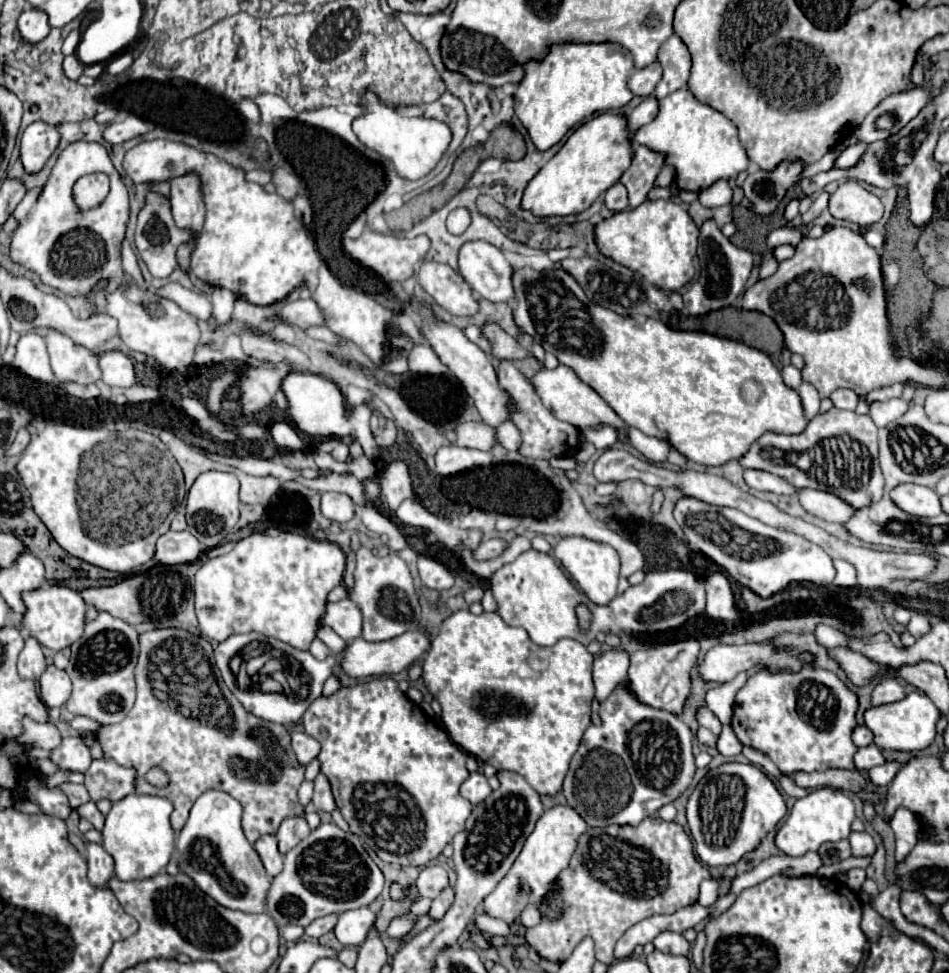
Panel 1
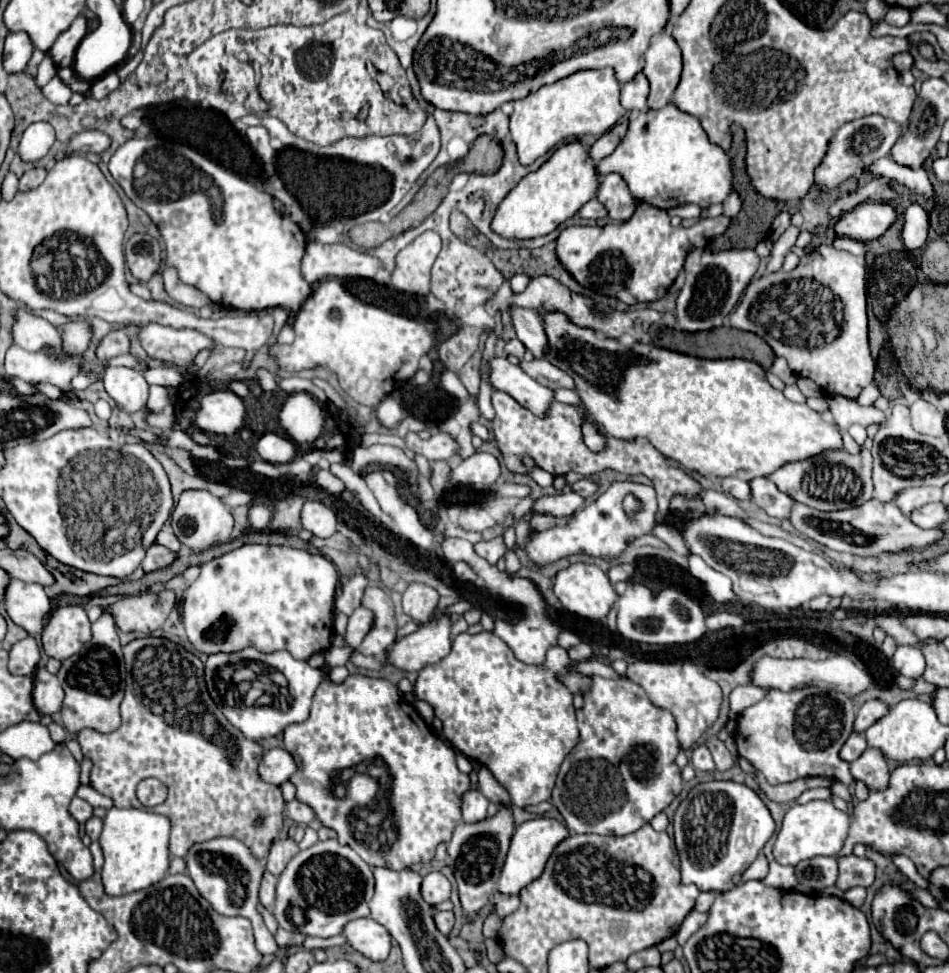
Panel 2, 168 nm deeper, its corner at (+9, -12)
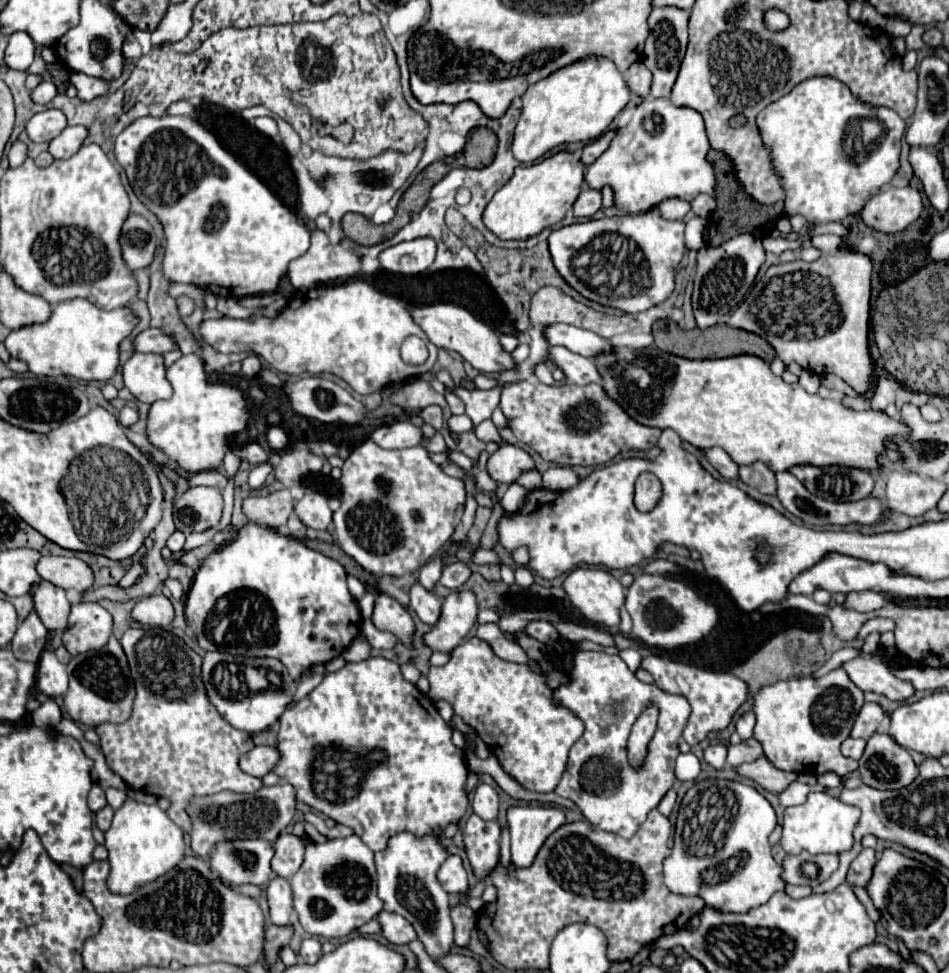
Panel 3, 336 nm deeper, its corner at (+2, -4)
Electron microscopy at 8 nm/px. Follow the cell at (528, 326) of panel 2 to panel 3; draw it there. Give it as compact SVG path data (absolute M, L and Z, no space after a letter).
M553 323L545 327L545 339L549 345L563 345L569 351L583 355L583 357L593 357L601 351L611 349L611 343L595 335L593 331L579 329L575 325L565 325L565 323Z

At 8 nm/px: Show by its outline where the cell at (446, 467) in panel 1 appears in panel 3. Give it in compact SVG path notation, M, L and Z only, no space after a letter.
M501 445L493 455L487 459L487 473L497 481L497 483L513 483L521 471L533 469L533 459L519 447L515 445Z

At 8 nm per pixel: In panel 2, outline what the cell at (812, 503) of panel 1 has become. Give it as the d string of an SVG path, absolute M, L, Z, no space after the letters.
M756 477L750 481L750 491L752 491L752 501L764 509L768 515L786 519L792 507L792 497L782 493L768 477Z

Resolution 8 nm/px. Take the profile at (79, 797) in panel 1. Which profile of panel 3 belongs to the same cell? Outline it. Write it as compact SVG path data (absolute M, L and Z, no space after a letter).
M93 785L93 787L91 787L91 791L89 791L89 795L87 795L87 805L89 805L89 809L91 809L93 813L97 813L99 809L103 809L103 807L107 805L107 801L105 801L105 791L103 791L99 785Z

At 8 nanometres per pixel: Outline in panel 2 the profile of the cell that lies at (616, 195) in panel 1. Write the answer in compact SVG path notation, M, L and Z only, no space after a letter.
M590 199L590 201L578 211L578 217L584 217L584 219L600 219L600 217L606 217L606 209L604 209L604 205L600 205L596 199Z

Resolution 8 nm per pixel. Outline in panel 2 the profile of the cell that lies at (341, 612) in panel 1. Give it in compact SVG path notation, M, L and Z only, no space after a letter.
M358 607L352 617L348 619L348 629L346 629L346 641L352 647L358 647L360 641L366 637L366 633L374 627L374 613L366 607Z

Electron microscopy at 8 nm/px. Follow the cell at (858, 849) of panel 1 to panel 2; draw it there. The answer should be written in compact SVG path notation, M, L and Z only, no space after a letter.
M848 855L848 857L840 857L838 865L840 865L840 875L838 875L836 885L842 891L856 887L856 885L870 887L874 883L874 863L870 859Z

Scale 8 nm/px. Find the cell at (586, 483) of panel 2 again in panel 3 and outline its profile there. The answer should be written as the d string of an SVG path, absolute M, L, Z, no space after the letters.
M553 467L543 473L543 489L549 491L565 491L575 487L581 477L571 467Z

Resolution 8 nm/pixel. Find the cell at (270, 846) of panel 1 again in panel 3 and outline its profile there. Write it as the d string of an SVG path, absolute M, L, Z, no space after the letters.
M275 875L267 885L267 901L271 909L271 921L275 925L287 925L293 911L293 891L289 881Z

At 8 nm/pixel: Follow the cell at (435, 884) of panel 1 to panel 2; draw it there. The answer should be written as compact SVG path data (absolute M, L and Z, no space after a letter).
M440 871L428 873L422 881L422 895L430 905L438 905L442 901L448 901L450 891L452 891L452 885L450 885L448 877L442 875Z

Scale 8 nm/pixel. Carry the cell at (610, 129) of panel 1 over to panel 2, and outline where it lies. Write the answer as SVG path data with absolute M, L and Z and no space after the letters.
M566 143L538 169L522 177L494 211L490 229L506 239L534 239L552 233L558 225L578 213L598 191L598 173L584 143Z

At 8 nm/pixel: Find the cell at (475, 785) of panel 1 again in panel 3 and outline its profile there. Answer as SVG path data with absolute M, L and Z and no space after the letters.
M479 783L471 807L473 807L473 813L479 815L481 819L485 819L485 821L495 819L495 817L497 817L497 809L499 809L497 791L495 791L491 785Z

